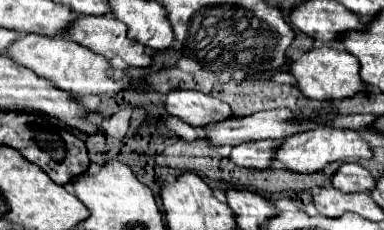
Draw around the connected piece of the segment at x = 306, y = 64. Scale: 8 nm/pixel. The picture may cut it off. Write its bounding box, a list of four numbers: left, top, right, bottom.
[290,47,366,99]

